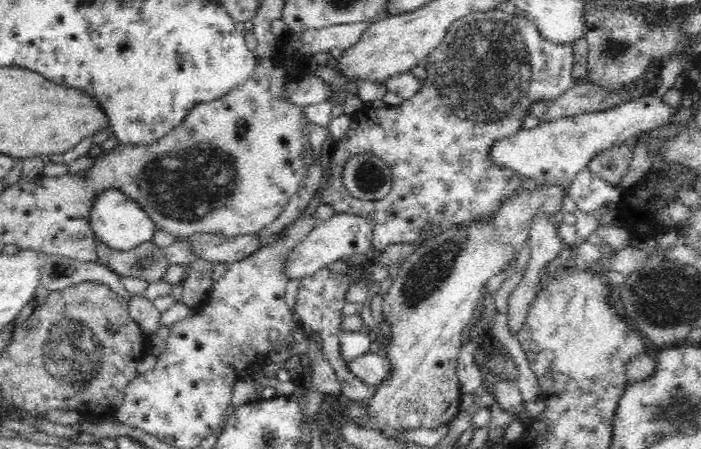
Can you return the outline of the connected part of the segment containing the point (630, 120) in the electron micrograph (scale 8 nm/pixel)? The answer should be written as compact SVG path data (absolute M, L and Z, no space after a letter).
M642 96L638 100L620 104L610 110L589 112L581 115L564 117L558 120L540 122L532 129L520 129L504 140L492 144L490 157L502 167L514 169L524 177L537 180L542 185L560 185L566 191L562 213L577 212L577 205L571 198L569 189L576 174L589 166L589 162L599 152L622 143L632 143L639 135L660 126L670 124L672 116L680 106L672 108L662 97Z

